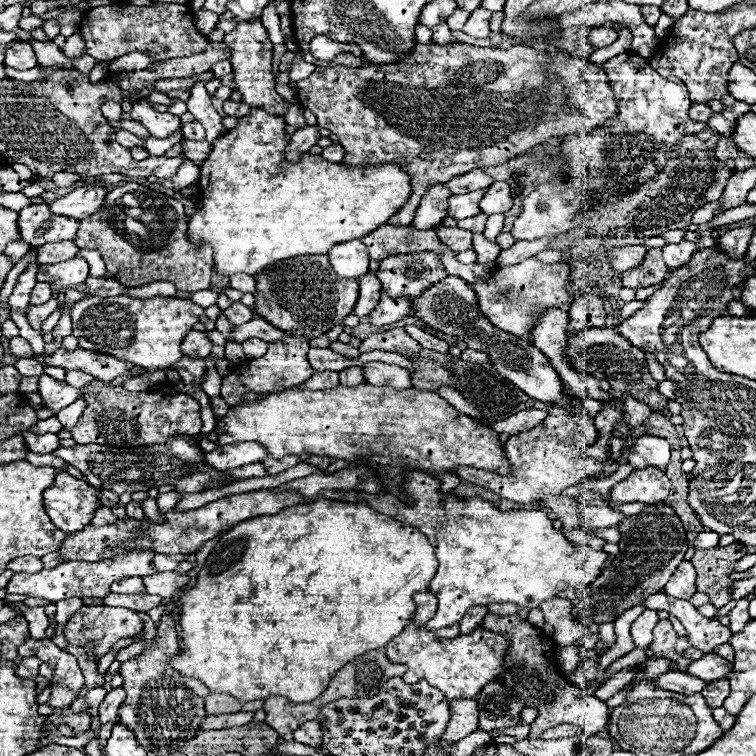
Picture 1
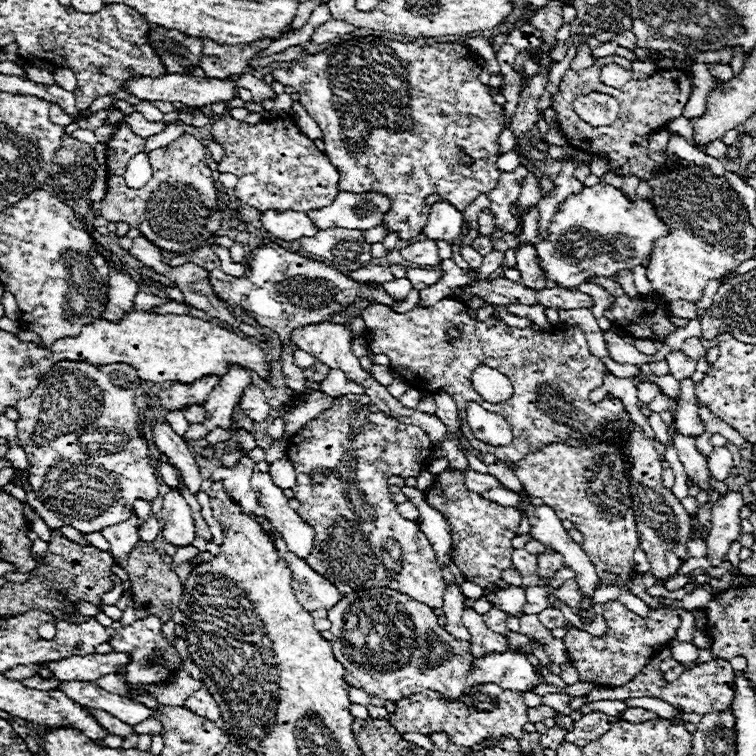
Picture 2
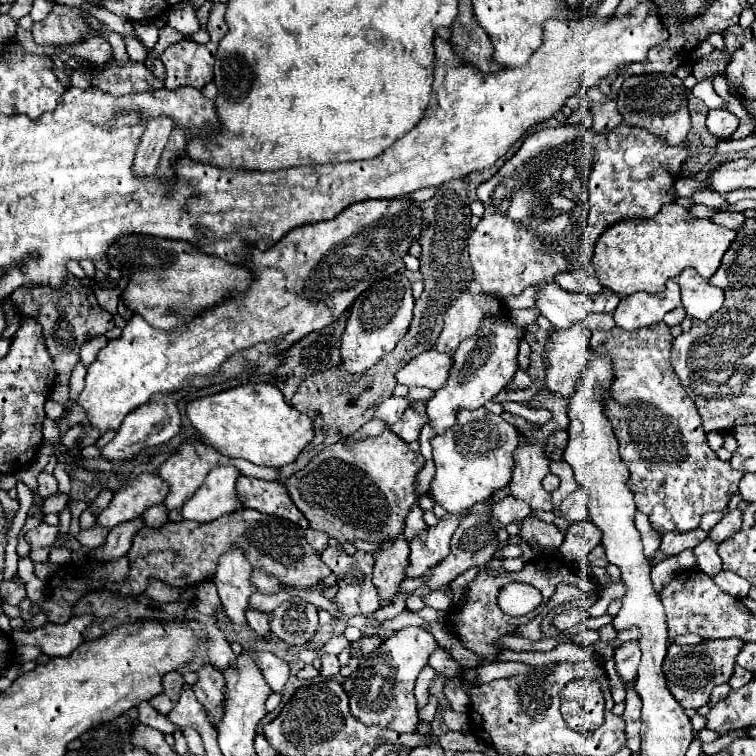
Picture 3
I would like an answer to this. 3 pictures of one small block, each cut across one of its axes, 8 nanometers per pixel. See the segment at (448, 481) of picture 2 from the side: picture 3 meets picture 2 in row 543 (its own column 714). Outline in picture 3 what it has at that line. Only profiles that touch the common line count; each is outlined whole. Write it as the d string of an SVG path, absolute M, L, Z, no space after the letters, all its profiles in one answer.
M658 322L650 328L634 330L634 332L626 332L614 326L608 332L592 332L592 340L590 340L590 346L600 350L606 358L614 362L616 380L610 388L610 400L606 402L606 416L612 422L616 440L620 444L620 458L630 472L628 488L634 494L638 510L642 510L648 516L650 526L658 534L666 532L662 536L660 550L668 556L676 556L684 548L694 548L708 536L702 528L698 528L700 518L706 512L724 510L724 506L729 504L732 496L738 493L739 482L744 476L742 472L734 470L728 462L720 460L716 452L708 446L698 410L694 408L694 402L688 398L688 394L682 390L680 380L670 364L672 342L674 342L674 336L670 334L670 328L664 322Z

